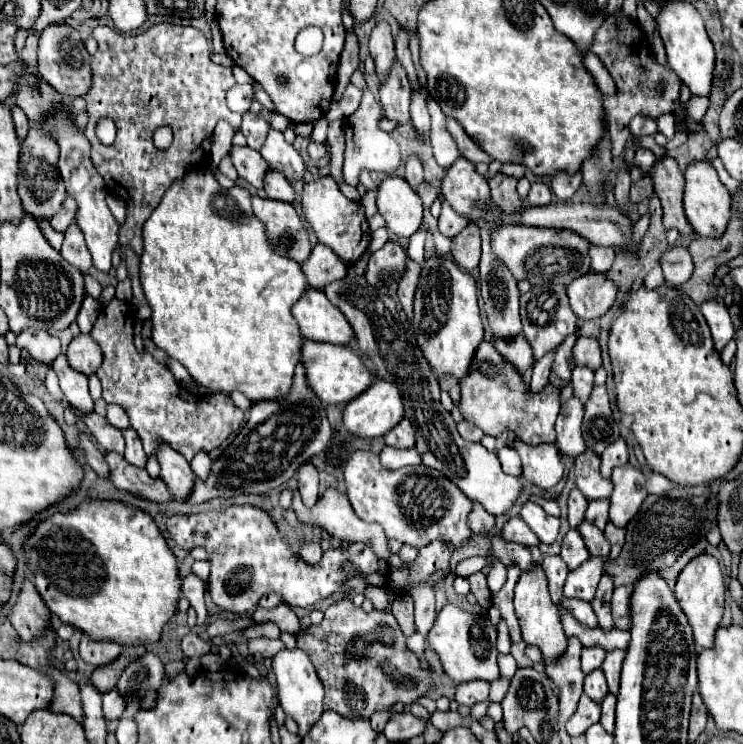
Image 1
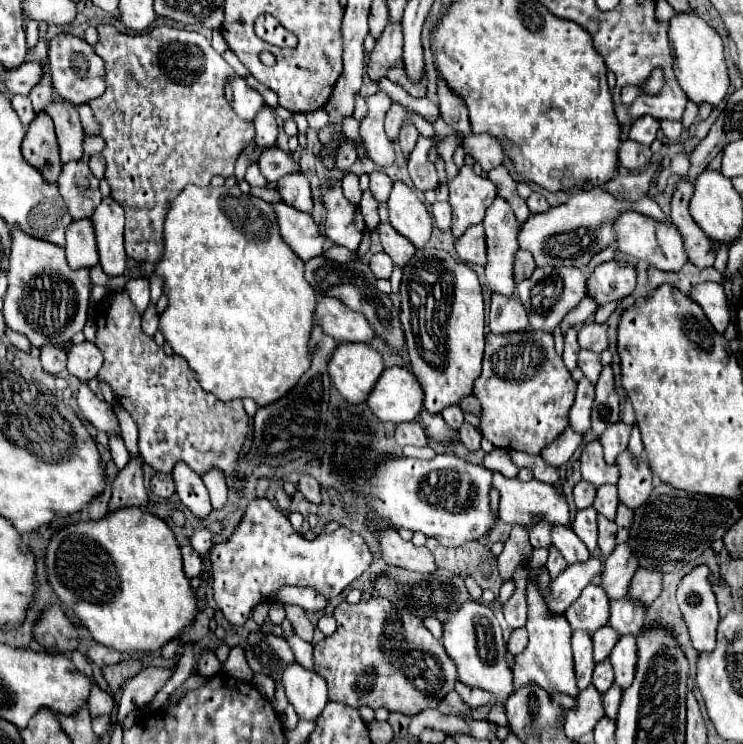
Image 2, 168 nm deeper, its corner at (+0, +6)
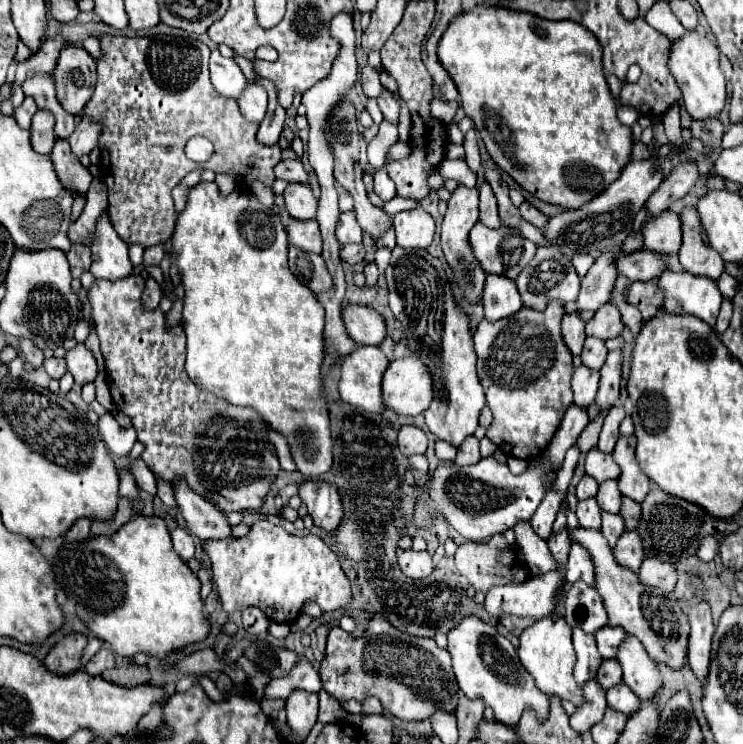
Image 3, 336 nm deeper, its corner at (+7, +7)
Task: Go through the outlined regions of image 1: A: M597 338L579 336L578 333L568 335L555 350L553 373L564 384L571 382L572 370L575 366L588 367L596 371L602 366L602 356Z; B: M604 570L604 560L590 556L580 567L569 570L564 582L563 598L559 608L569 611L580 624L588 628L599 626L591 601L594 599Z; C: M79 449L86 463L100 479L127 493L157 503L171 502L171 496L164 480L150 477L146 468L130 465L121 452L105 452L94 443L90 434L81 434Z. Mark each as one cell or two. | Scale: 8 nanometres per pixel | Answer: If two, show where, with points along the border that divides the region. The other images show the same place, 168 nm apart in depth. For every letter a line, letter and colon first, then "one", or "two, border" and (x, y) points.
A: two, border (578, 335), (572, 347), (575, 365)
B: two, border (563, 598), (574, 597), (590, 602)
C: two, border (105, 452), (104, 459), (109, 467), (109, 477), (107, 480)

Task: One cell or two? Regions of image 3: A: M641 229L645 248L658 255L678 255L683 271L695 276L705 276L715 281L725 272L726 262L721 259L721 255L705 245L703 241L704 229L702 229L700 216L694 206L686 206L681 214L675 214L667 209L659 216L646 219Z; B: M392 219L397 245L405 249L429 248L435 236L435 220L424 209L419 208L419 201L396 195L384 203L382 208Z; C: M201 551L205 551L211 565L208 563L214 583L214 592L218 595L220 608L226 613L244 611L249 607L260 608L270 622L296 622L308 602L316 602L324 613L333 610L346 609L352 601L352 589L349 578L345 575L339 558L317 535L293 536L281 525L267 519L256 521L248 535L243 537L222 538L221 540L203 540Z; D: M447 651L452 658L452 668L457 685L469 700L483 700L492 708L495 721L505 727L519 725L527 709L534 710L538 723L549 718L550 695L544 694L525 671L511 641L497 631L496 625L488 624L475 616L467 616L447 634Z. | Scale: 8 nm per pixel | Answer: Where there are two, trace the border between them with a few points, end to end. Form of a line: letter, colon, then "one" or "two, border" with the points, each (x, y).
A: two, border (680, 214), (681, 245), (678, 249), (678, 254)
B: two, border (418, 208), (404, 209), (391, 217)
C: one
D: one

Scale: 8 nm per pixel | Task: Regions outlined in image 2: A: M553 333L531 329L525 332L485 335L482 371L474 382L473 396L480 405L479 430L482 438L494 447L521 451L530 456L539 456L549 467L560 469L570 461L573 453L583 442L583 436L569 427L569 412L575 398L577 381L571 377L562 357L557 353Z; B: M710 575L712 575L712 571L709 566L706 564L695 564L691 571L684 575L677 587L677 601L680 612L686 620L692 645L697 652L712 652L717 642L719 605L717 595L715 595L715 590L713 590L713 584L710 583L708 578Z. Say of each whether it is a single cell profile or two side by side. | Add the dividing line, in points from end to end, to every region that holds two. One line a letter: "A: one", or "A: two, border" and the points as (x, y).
A: two, border (568, 427), (552, 440), (539, 455)
B: one

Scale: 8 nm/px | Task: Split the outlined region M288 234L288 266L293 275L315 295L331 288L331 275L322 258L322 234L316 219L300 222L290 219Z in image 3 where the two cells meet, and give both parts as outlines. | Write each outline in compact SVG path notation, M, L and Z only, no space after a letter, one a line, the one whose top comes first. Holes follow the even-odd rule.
M290 219L289 226L286 228L288 243L294 244L301 251L322 254L322 234L316 219L300 222Z
M288 243L288 266L297 280L315 295L331 288L331 275L320 254L301 251L294 244Z

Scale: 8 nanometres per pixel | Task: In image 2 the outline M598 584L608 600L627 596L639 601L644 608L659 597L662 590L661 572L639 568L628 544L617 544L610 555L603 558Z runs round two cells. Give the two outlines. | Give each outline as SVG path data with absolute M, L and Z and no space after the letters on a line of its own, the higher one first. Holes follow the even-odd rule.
M627 543L617 544L610 555L603 558L603 569L597 582L608 600L627 596L628 584L638 568L636 558Z
M638 568L628 584L627 597L639 601L644 608L659 597L662 590L661 572Z

